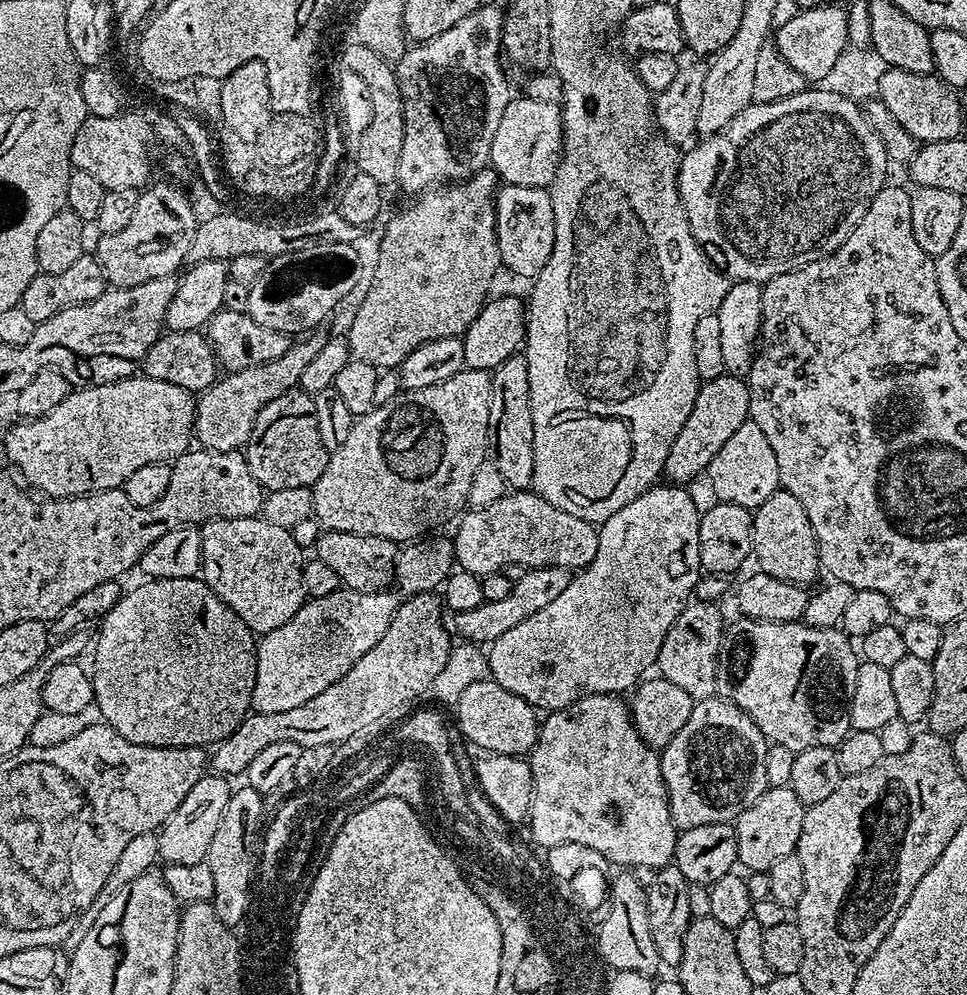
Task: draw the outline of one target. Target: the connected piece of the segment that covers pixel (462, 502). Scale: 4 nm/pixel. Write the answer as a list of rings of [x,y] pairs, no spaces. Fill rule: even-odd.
[[[465,366],[458,374],[434,386],[401,390],[390,402],[376,405],[367,416],[355,417],[346,442],[329,451],[322,478],[311,487],[315,519],[320,519],[325,524],[323,527],[333,532],[416,542],[451,516],[459,517],[468,503],[474,470],[489,455],[491,393],[492,372]]]

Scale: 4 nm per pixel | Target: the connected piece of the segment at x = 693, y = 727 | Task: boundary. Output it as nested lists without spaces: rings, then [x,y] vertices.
[[[719,695],[693,703],[686,726],[660,752],[668,809],[677,829],[735,821],[768,791],[766,754],[770,741],[742,709]]]

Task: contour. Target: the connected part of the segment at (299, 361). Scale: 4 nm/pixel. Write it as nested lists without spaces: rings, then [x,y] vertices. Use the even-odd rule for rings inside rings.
[[[313,330],[293,343],[282,354],[282,358],[274,358],[270,362],[262,362],[262,366],[250,366],[246,370],[229,372],[221,375],[196,400],[196,427],[194,440],[199,447],[210,450],[226,450],[234,452],[247,445],[250,434],[254,430],[254,422],[266,406],[266,402],[274,402],[282,394],[293,391],[302,378],[302,370],[317,357],[326,339],[323,331]]]

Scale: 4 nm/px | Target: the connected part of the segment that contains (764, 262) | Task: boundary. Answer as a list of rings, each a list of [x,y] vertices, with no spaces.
[[[817,86],[805,87],[804,91],[790,94],[790,98],[782,98],[778,102],[765,104],[754,102],[749,108],[742,110],[742,114],[738,114],[738,118],[730,122],[730,126],[726,126],[718,134],[703,137],[699,142],[693,143],[680,157],[680,173],[676,175],[680,201],[698,246],[704,251],[708,261],[732,282],[738,280],[767,282],[778,274],[793,272],[838,250],[838,246],[846,242],[850,230],[858,226],[862,214],[866,214],[874,194],[878,194],[878,190],[885,187],[887,180],[884,179],[888,176],[888,148],[880,136],[883,135],[870,126],[864,117],[863,107],[857,101],[842,94],[830,93]]]

